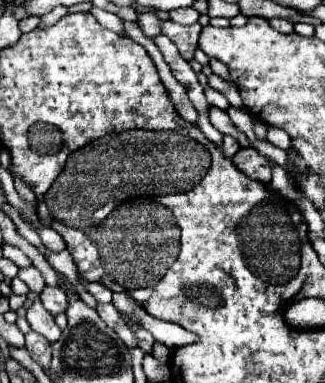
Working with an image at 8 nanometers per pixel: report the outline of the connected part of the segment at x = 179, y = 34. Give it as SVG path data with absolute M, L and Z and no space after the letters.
M162 21L162 23L160 23L160 31L176 43L180 55L182 55L186 61L194 59L196 41L198 41L198 37L200 37L200 23L194 23L194 25L186 27L186 25L180 25L180 23Z

